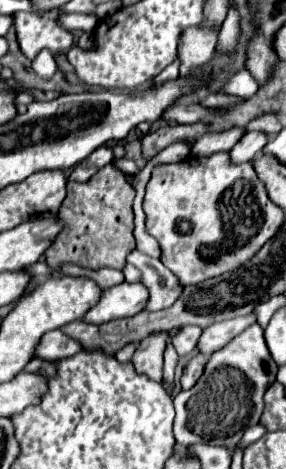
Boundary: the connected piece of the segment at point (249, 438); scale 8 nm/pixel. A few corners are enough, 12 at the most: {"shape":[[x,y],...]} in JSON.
{"shape":[[258,424],[248,428],[238,444],[246,450],[250,444],[260,440],[266,430]]}

